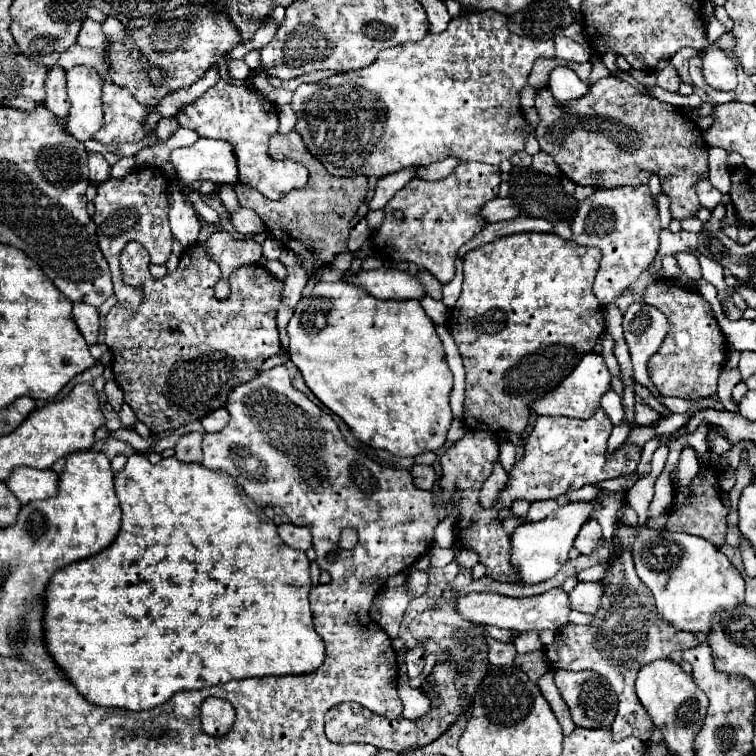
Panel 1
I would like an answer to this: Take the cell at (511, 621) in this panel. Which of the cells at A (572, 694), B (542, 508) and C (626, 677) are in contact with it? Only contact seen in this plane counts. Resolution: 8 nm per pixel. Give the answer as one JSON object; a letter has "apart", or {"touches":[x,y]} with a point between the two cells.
{"A":"apart","B":"apart","C":{"touches":[562,628]}}

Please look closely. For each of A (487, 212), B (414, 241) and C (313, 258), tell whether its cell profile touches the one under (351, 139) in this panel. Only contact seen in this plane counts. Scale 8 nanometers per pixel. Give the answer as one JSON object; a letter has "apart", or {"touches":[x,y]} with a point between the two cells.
{"A":"apart","B":{"touches":[479,161]},"C":{"touches":[323,163]}}

